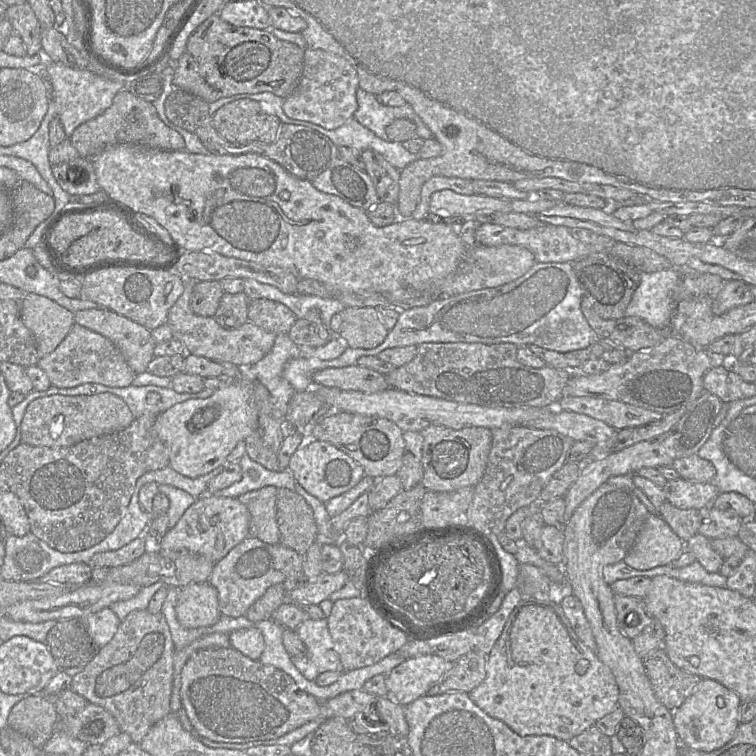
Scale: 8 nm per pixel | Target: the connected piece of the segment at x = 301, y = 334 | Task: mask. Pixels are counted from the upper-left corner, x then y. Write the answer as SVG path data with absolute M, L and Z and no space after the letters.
M316 308L310 309L303 318L297 319L288 334L300 346L320 347L330 340L330 332L324 327L320 310Z

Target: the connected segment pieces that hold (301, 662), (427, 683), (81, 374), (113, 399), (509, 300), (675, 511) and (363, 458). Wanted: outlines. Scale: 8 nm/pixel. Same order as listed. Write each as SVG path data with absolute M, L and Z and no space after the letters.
M326 617L306 620L295 629L295 633L304 643L307 654L303 658L292 657L291 661L307 680L315 681L321 673L327 671L344 672L333 648Z
M423 655L404 660L386 675L388 697L401 706L410 704L426 695L454 663L437 655Z
M76 323L57 348L40 358L37 365L47 374L51 385L57 388L73 388L86 383L123 388L132 385L136 376L109 339Z
M111 393L65 396L55 394L33 400L21 422L21 442L32 446L63 448L93 437L127 428L134 417L127 404Z
M536 262L523 276L493 288L484 288L434 299L425 306L401 310L395 326L388 331L385 340L375 348L361 349L347 347L342 355L333 360L317 358L296 358L290 360L283 371L284 378L296 392L313 387L312 376L326 368L341 368L356 365L363 356L377 356L380 352L394 347L404 347L422 343L512 343L518 347L534 344L557 352L570 352L587 348L595 341L595 333L581 311L583 291L570 262Z
M664 502L659 513L674 533L684 542L699 533L704 511L680 509L669 502Z
M331 412L313 423L312 435L316 440L328 442L347 454L363 467L365 475L375 481L396 475L402 466L405 449L403 431L388 419L348 412Z

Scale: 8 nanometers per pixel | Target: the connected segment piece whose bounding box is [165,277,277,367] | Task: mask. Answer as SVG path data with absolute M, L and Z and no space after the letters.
M182 277L184 291L170 308L166 324L172 330L173 338L185 347L186 354L205 357L216 362L229 362L239 367L248 367L260 361L270 352L277 335L268 332L248 321L239 328L225 329L213 317L194 314L190 308L190 299L194 285L198 282L189 277Z

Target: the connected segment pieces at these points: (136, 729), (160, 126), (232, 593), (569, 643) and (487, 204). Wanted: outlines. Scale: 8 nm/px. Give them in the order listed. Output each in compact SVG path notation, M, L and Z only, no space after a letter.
M146 609L130 612L120 623L110 642L98 650L94 658L72 677L70 690L83 696L88 703L108 711L117 721L120 731L127 733L132 742L139 743L153 725L171 713L173 687L174 644L170 630L161 612L152 614Z
M127 89L118 92L111 104L99 116L79 125L69 137L80 157L92 159L109 146L128 144L164 151L186 150L183 137L166 126L151 102L138 98Z
M247 537L214 564L208 583L217 590L221 614L240 617L269 587L282 584L289 574L301 573L302 565L303 556L283 544L267 544Z
M523 598L510 614L503 630L487 656L486 677L470 693L471 700L493 718L503 721L511 730L520 736L549 735L559 740L569 741L587 728L594 726L596 721L611 713L618 707L619 688L611 670L598 658L595 651L588 648L576 635L560 605L550 600Z
M447 189L432 194L429 209L431 213L442 217L471 217L478 214L513 212L515 203L519 203L519 199L462 195Z

